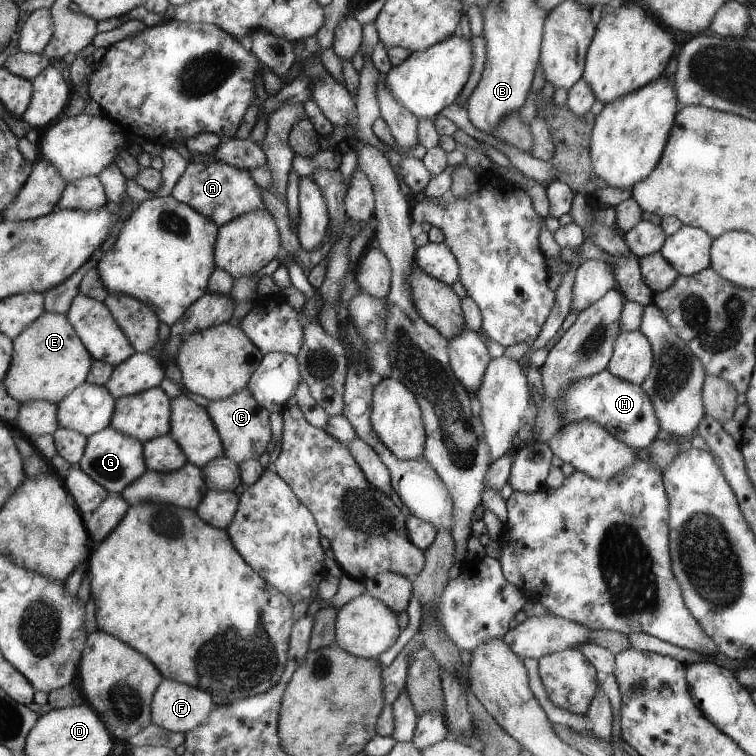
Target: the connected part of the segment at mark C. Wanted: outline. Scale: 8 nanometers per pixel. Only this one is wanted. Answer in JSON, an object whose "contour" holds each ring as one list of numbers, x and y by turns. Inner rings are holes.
{"contour":[[248,387,235,392,229,398,209,401,205,409,223,441,225,457,236,461,238,465,244,460,259,458,259,454,265,450,265,444,271,440,271,434,267,422,267,409,255,399]]}

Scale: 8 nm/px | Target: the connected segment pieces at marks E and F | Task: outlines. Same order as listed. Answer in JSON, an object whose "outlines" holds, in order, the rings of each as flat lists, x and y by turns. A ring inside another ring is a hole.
{"outlines":[[[44,312,40,319,30,324,16,339,14,339,14,355,12,367,5,377,9,394,21,404,30,400,48,400,60,404,68,394,71,394,88,381,89,372,92,371,94,358,89,349,81,340,80,333,73,326,67,314]],[[161,680,152,698,152,722,169,732,192,731,212,712,210,693,174,680]]]}

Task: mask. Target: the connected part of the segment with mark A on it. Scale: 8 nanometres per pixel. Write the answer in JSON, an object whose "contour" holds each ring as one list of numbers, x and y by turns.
{"contour":[[189,161,185,172,173,186,170,195,177,201,188,204,189,208,196,209,201,216,209,218,220,228,236,219,237,216,244,215,245,212,264,208,259,189,247,170,241,170,219,161,208,164]]}

